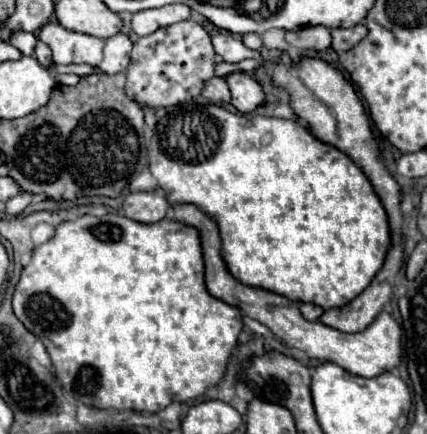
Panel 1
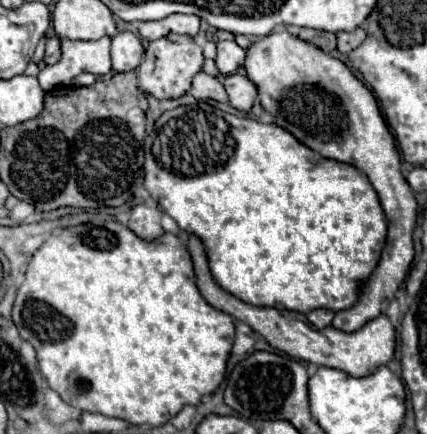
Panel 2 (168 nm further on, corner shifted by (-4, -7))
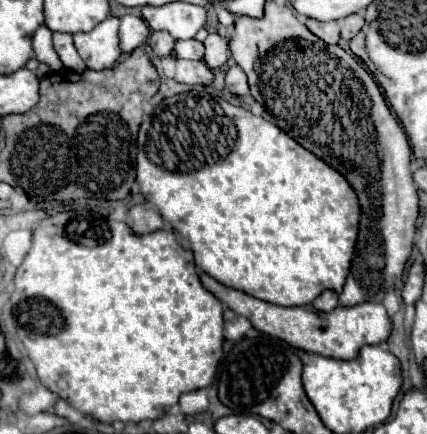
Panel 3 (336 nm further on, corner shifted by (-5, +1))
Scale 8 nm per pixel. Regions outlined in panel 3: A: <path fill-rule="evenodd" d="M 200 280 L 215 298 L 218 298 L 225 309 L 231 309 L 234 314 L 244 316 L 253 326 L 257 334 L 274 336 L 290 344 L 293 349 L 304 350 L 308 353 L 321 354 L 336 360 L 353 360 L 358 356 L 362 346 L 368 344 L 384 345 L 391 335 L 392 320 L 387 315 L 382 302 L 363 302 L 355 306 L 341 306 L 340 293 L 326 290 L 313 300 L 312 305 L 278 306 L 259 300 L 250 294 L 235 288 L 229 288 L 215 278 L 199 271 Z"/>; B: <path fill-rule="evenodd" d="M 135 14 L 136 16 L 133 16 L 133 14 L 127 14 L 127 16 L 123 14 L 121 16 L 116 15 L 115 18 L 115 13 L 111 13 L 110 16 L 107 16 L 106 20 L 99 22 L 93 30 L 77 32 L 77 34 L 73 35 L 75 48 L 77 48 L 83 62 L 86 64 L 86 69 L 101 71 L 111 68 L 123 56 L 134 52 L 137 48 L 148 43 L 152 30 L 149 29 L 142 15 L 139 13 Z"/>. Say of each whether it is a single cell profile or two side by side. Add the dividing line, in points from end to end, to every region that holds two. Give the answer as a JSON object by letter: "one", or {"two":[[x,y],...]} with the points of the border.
{"A":{"two":[[312,305],[315,310],[320,311],[329,311],[340,305]]},"B":{"two":[[120,16],[117,33],[119,46],[124,55]]}}

